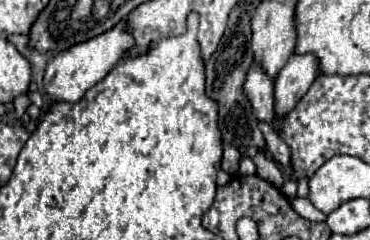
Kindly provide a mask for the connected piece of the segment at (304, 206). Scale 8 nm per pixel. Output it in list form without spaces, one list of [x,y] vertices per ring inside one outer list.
[[[296,197],[296,199],[292,201],[292,207],[294,207],[294,211],[296,211],[300,217],[304,217],[304,219],[312,219],[312,221],[324,221],[324,219],[326,219],[326,215],[324,215],[322,211],[318,211],[318,209],[310,203],[310,199]]]

